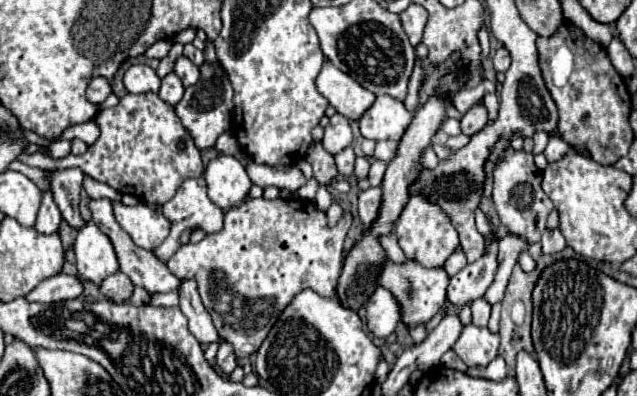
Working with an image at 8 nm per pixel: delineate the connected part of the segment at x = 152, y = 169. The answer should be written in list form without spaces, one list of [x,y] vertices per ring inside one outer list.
[[[157,93],[125,95],[117,107],[103,109],[97,117],[101,137],[87,149],[85,155],[69,155],[65,159],[51,159],[43,153],[19,155],[19,161],[41,169],[67,169],[81,167],[85,175],[95,181],[107,183],[119,193],[135,195],[157,205],[169,201],[181,183],[189,177],[203,175],[201,151],[197,149],[191,133],[185,129],[175,113],[175,107],[165,103]]]

